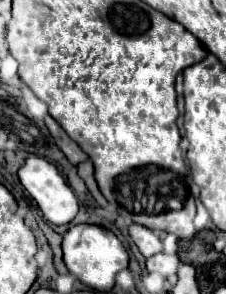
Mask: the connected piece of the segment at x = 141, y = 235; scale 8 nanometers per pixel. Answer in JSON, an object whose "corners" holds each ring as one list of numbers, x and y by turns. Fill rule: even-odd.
{"corners":[[134,224,134,226,130,226,130,236,144,258,150,258,150,256,162,252,162,240,150,228]]}

